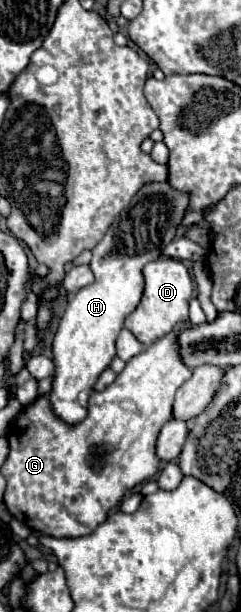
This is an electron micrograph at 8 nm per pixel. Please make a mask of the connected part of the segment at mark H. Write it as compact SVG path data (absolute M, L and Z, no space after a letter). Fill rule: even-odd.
M163 183L143 185L131 203L113 221L103 241L93 249L91 271L95 281L77 291L59 321L53 339L55 379L51 389L53 411L69 423L79 423L87 415L87 399L103 369L115 357L115 339L125 317L135 311L143 297L143 267L161 257L161 251L173 241L189 209L189 195Z

